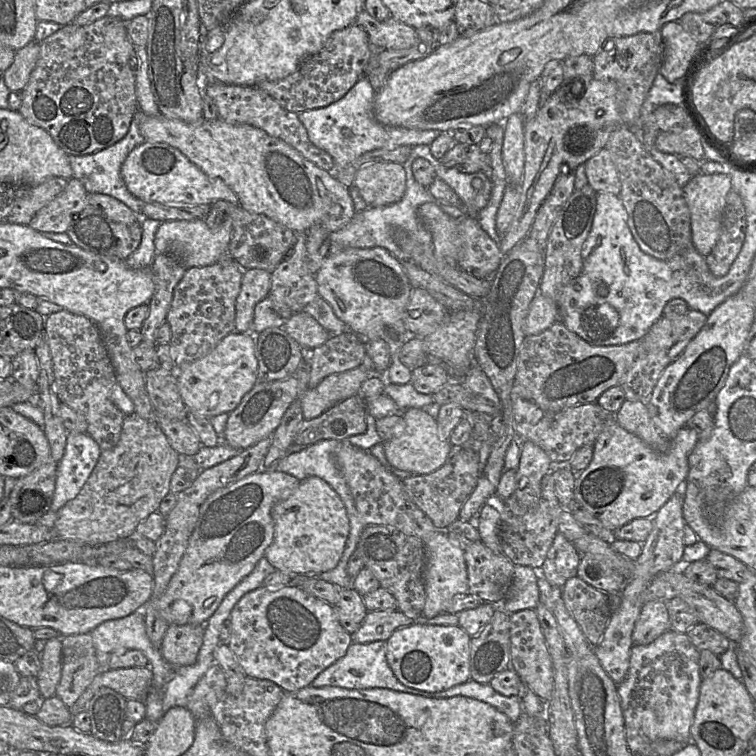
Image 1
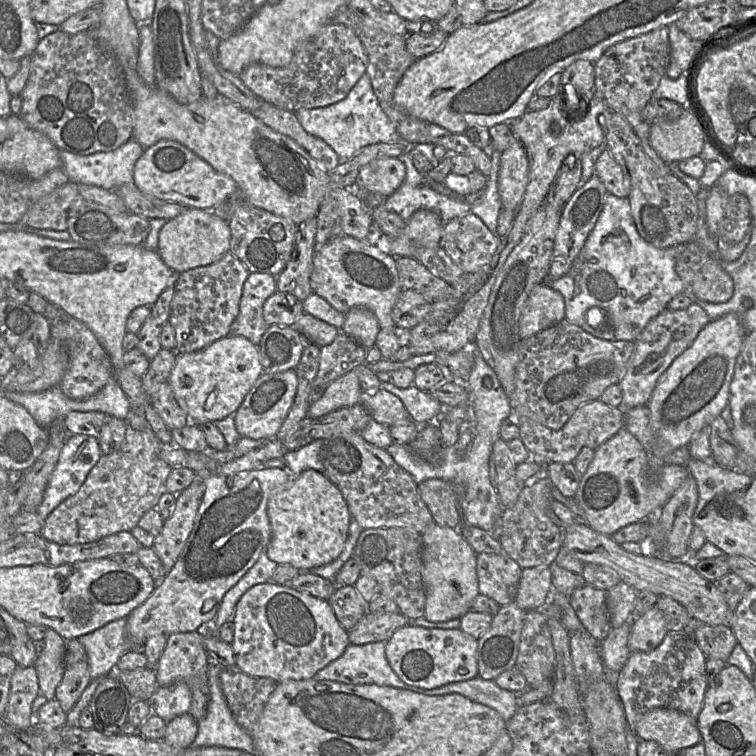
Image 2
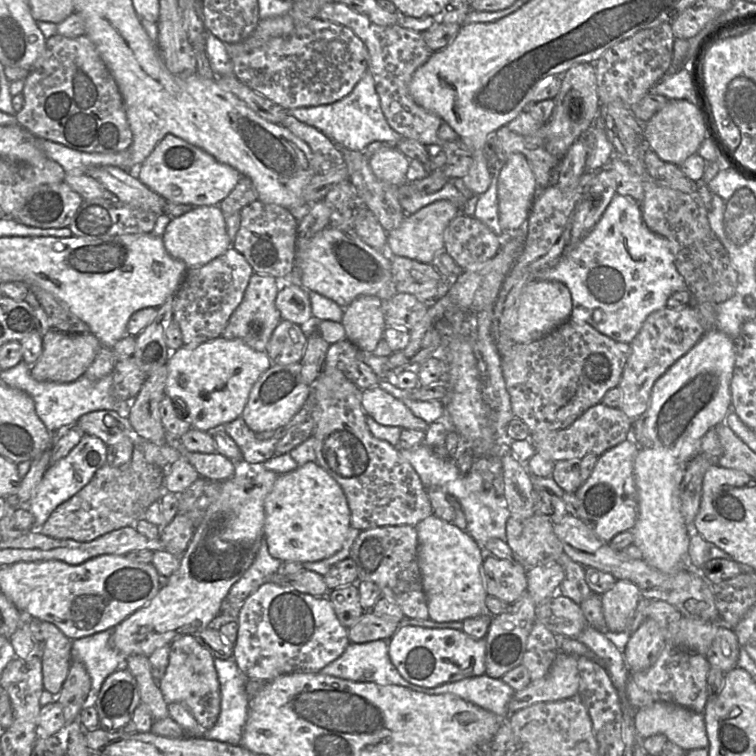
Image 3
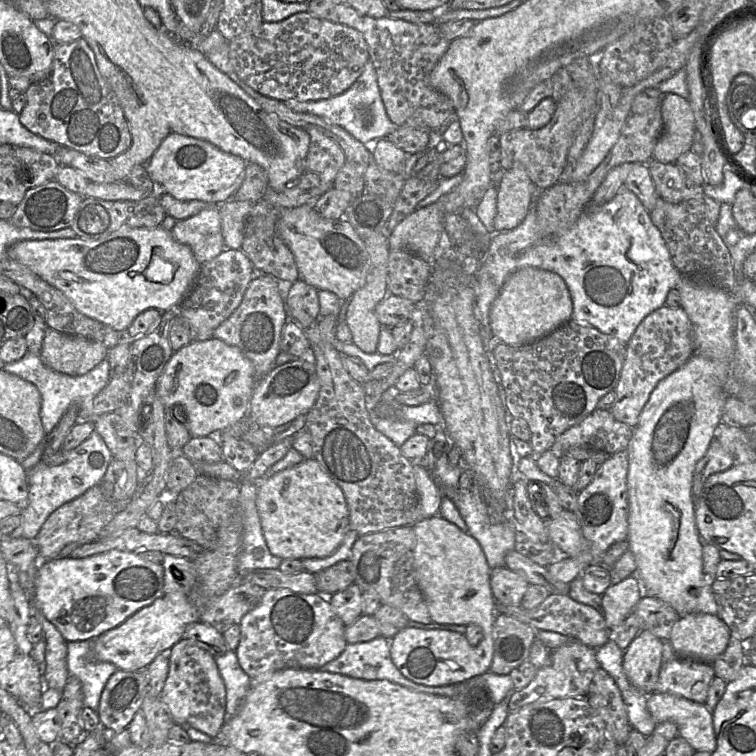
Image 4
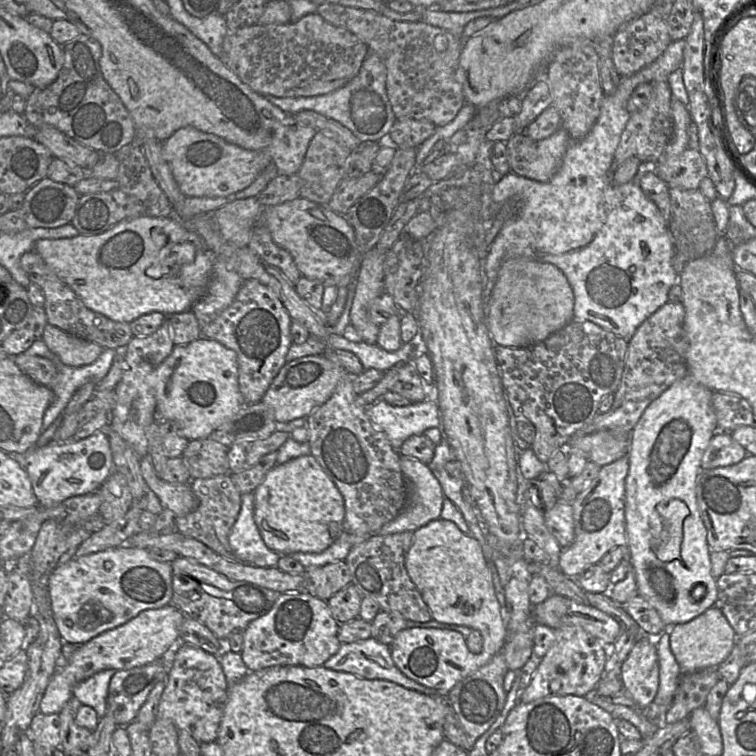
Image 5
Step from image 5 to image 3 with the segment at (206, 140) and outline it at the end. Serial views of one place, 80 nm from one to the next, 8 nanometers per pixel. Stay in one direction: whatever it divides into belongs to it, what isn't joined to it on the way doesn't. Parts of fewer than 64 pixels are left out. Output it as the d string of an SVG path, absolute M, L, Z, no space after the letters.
M167 134L140 165L139 181L167 202L193 207L219 206L234 190L242 175L235 168L218 162L213 156L188 142Z

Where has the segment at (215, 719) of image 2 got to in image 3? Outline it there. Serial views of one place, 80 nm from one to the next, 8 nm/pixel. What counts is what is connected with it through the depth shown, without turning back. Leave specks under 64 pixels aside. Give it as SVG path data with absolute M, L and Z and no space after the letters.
M233 657L228 660L214 658L220 692L221 710L216 724L206 730L203 738L231 745L239 745L248 717L249 680L238 668Z

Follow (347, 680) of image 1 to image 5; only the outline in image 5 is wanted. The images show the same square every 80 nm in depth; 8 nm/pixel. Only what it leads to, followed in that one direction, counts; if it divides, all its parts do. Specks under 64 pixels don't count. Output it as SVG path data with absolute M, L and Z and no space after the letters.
M372 637L357 642L341 644L338 652L328 659L323 666L335 671L348 672L359 678L365 678L368 680L391 681L407 689L427 695L426 686L405 676L394 664L390 646L377 641Z

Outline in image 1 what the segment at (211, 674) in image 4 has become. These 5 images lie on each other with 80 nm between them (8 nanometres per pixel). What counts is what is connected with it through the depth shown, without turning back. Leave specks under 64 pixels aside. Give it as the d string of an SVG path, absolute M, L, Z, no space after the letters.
M169 625L161 644L161 654L165 661L173 666L194 665L203 643L203 636L202 625Z

